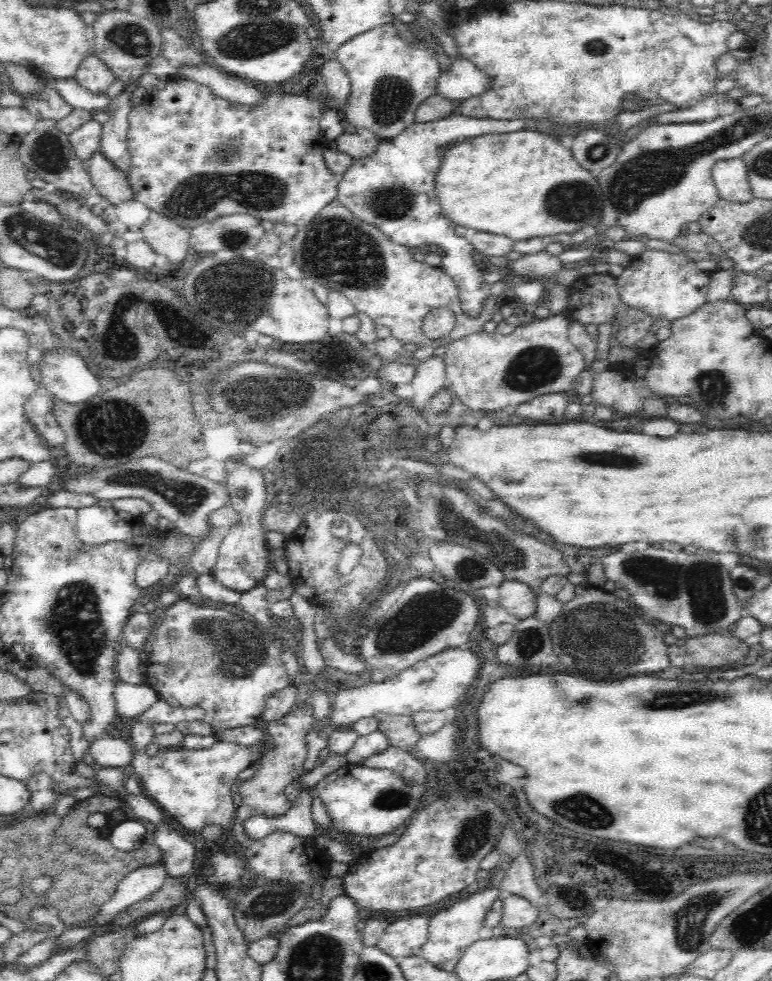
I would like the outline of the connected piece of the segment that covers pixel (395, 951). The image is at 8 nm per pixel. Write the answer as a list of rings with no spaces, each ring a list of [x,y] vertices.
[[[414,916],[398,920],[378,938],[376,948],[391,956],[396,962],[410,956],[420,956],[422,946],[426,943],[430,919]]]

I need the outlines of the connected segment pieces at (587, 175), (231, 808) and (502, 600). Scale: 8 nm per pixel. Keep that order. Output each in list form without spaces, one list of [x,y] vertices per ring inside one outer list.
[[[538,130],[487,134],[460,140],[445,152],[437,172],[435,190],[443,215],[453,226],[505,236],[514,242],[574,234],[601,221],[602,192],[597,177],[580,166],[568,143]]]
[[[218,741],[216,744],[212,746],[212,748],[208,749],[166,749],[161,750],[158,754],[155,756],[149,756],[148,752],[146,752],[146,762],[148,764],[134,764],[133,758],[132,758],[132,764],[129,767],[129,771],[132,775],[135,775],[139,778],[141,781],[141,784],[144,785],[144,792],[143,794],[146,794],[149,798],[152,798],[158,806],[160,806],[161,810],[166,813],[168,816],[172,816],[173,820],[179,824],[180,827],[183,828],[184,831],[188,832],[190,838],[194,839],[196,834],[199,833],[199,830],[208,823],[216,823],[222,825],[224,827],[224,832],[229,831],[229,824],[230,820],[233,819],[233,816],[235,815],[236,806],[234,806],[234,802],[232,801],[232,793],[235,791],[236,785],[238,782],[238,774],[239,772],[242,772],[242,770],[246,770],[247,768],[254,767],[255,764],[262,758],[263,753],[263,746],[257,745],[257,746],[250,746],[248,748],[242,748],[238,744],[230,744],[228,742],[224,741]]]
[[[515,580],[499,584],[497,602],[510,616],[518,620],[528,618],[536,608],[536,594],[529,586]]]

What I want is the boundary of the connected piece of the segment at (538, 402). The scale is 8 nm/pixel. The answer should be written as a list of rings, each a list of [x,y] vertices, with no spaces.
[[[564,393],[548,394],[536,396],[524,404],[514,408],[514,414],[528,418],[528,420],[538,420],[538,422],[548,422],[554,418],[560,418],[565,412],[566,406],[571,400]]]

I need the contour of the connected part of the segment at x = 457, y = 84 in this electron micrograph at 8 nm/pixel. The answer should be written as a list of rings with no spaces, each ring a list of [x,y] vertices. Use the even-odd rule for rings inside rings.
[[[470,61],[452,62],[451,66],[440,71],[435,94],[446,100],[466,100],[480,94],[487,87],[487,78]]]

